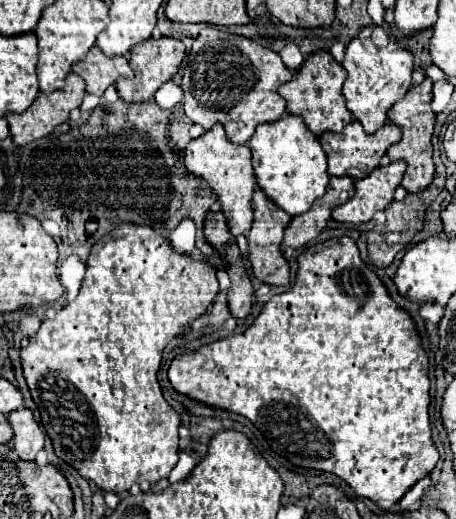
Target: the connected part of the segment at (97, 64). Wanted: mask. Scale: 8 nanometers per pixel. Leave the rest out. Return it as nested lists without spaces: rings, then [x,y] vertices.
[[[97,46],[89,50],[85,60],[73,64],[73,72],[85,80],[87,92],[97,96],[101,96],[107,86],[115,84],[119,76],[133,76],[125,56],[105,56]]]

